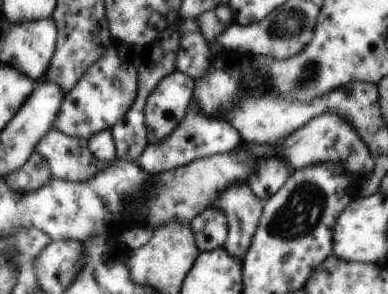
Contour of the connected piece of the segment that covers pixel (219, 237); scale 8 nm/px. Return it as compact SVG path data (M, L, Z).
M218 206L206 208L189 223L200 252L222 248L230 238L227 223L226 214Z

